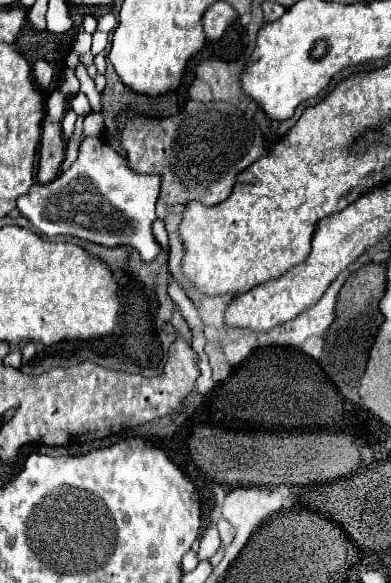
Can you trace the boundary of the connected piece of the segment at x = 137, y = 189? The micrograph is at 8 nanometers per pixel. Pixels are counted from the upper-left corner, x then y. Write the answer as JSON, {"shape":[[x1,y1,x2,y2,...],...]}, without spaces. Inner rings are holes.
{"shape":[[85,137,75,163,47,185,33,183,31,191,17,199,17,209,47,237,73,235,107,247,127,245,133,247,143,261,151,263,161,251,153,235,159,185,159,175,139,175,131,171,127,159,103,143,101,137]]}

